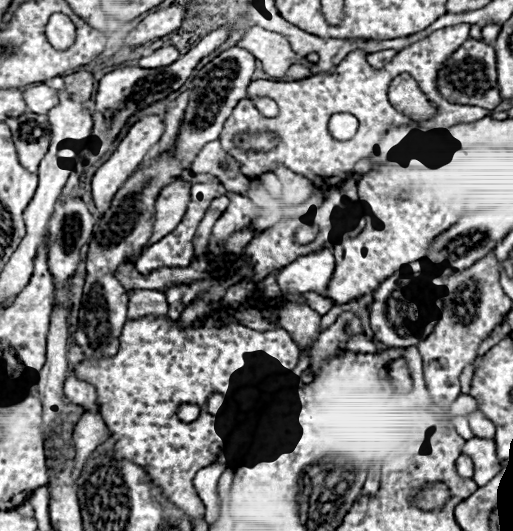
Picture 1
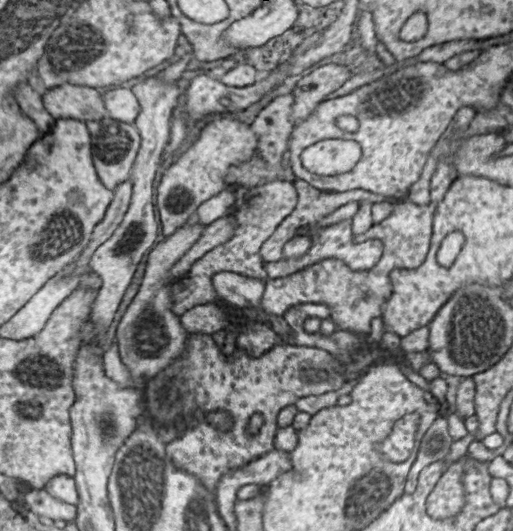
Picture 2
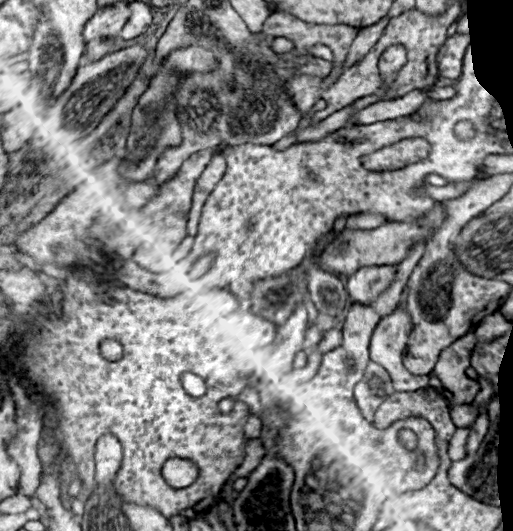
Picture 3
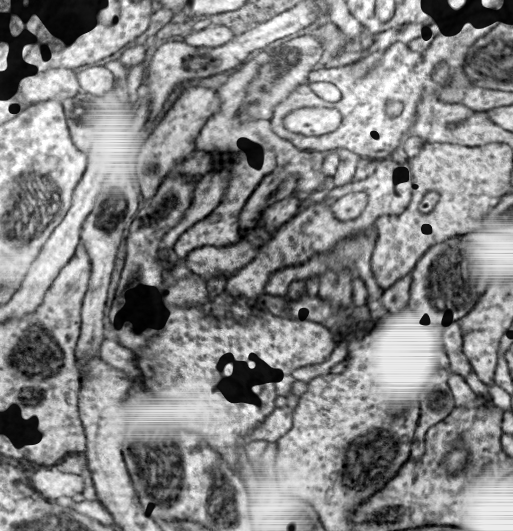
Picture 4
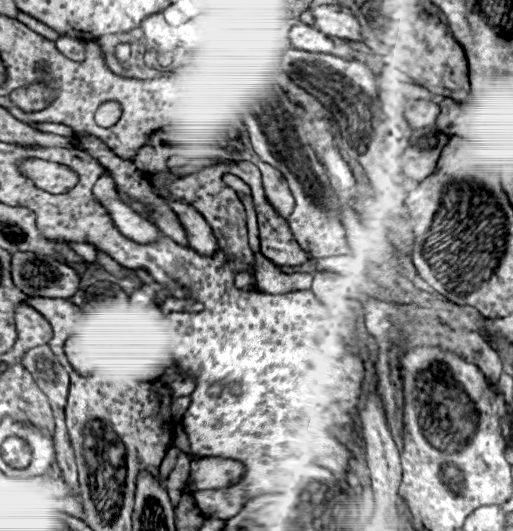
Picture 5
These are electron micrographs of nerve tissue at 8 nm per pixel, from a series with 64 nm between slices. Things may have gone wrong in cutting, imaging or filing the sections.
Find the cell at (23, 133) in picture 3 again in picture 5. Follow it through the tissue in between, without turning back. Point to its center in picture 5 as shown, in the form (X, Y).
(422, 156)

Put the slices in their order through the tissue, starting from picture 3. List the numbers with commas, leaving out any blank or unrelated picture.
3, 5, 1, 4, 2

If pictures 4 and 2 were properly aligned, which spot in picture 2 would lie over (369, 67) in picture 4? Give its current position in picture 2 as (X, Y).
(394, 92)

